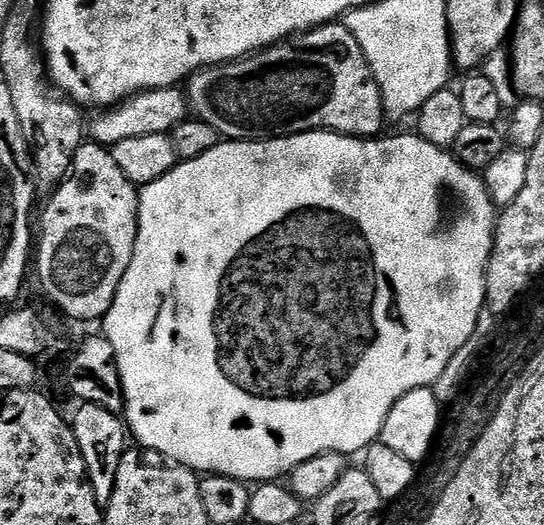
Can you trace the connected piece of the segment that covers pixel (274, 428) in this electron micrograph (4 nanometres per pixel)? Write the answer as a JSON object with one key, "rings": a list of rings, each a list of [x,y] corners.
{"rings":[[[307,131],[307,132],[306,132],[306,133],[302,133],[302,134],[301,134],[301,135],[287,135],[287,136],[286,136],[286,137],[285,137],[285,139],[262,139],[262,140],[259,140],[259,141],[222,141],[222,142],[220,142],[220,143],[219,143],[219,145],[217,145],[217,146],[216,146],[216,147],[215,147],[215,148],[214,148],[214,149],[210,149],[210,153],[202,153],[202,157],[194,157],[194,158],[193,158],[193,159],[185,159],[185,160],[183,160],[183,161],[180,161],[180,162],[177,162],[177,164],[176,164],[176,166],[175,166],[175,167],[173,167],[173,168],[172,168],[172,170],[171,170],[171,171],[167,171],[167,173],[166,173],[166,174],[165,174],[165,175],[163,175],[163,176],[162,176],[162,177],[158,177],[158,181],[154,181],[154,182],[153,182],[153,183],[145,183],[145,184],[143,184],[143,186],[141,186],[141,187],[140,187],[140,188],[139,188],[139,193],[140,193],[140,212],[139,212],[139,213],[138,213],[138,233],[137,233],[137,234],[136,234],[136,244],[135,244],[135,245],[134,245],[134,257],[130,257],[130,265],[129,265],[129,266],[128,266],[128,268],[127,268],[127,269],[126,269],[126,273],[125,273],[125,274],[124,274],[124,276],[123,276],[123,277],[122,277],[122,281],[121,281],[121,282],[120,282],[120,284],[119,284],[119,285],[118,285],[118,289],[117,289],[117,290],[116,290],[116,296],[115,296],[115,297],[114,297],[114,301],[113,301],[113,302],[112,302],[112,304],[111,304],[111,305],[110,305],[110,309],[109,309],[109,310],[108,310],[108,314],[107,314],[107,315],[105,315],[105,316],[104,316],[104,318],[103,318],[103,320],[102,320],[102,326],[104,326],[104,328],[102,328],[102,334],[103,334],[103,336],[104,336],[104,338],[106,338],[106,339],[108,339],[108,340],[109,340],[109,341],[110,341],[110,345],[114,345],[114,353],[115,353],[115,354],[116,354],[116,364],[117,364],[117,365],[118,365],[118,369],[119,369],[119,370],[120,370],[120,376],[121,376],[121,377],[122,377],[122,389],[123,389],[123,390],[124,390],[124,411],[125,411],[125,412],[126,412],[126,427],[127,427],[127,430],[128,430],[128,431],[129,431],[129,432],[130,432],[130,435],[131,435],[131,438],[132,438],[132,439],[133,439],[133,440],[134,440],[134,438],[136,438],[136,439],[137,439],[137,441],[138,441],[138,442],[140,442],[140,443],[141,443],[141,445],[140,445],[140,444],[139,444],[139,446],[140,446],[140,447],[141,447],[141,448],[144,448],[144,447],[149,447],[149,449],[150,449],[150,450],[152,450],[152,451],[157,451],[157,453],[158,453],[158,454],[160,454],[160,455],[165,455],[165,457],[166,457],[166,458],[168,458],[168,459],[165,459],[165,460],[168,460],[168,461],[171,461],[171,462],[172,462],[172,463],[173,463],[173,464],[176,464],[176,465],[179,465],[179,466],[182,466],[182,467],[188,467],[188,468],[190,468],[190,470],[192,470],[192,471],[195,471],[195,472],[197,472],[197,473],[203,473],[203,474],[204,474],[204,475],[225,475],[225,476],[226,476],[226,477],[234,477],[234,478],[235,478],[235,479],[241,479],[241,480],[242,480],[242,482],[243,482],[243,483],[246,483],[246,484],[249,484],[249,485],[259,485],[259,484],[265,484],[265,483],[270,483],[270,482],[273,482],[273,481],[280,481],[280,480],[283,480],[283,479],[284,479],[284,478],[285,478],[285,477],[288,477],[288,476],[291,476],[291,474],[292,474],[292,470],[293,470],[293,469],[295,469],[295,467],[297,467],[297,466],[298,466],[298,465],[302,465],[302,461],[310,461],[310,457],[318,457],[318,456],[319,456],[319,455],[321,455],[321,454],[322,454],[322,453],[326,453],[326,452],[327,452],[327,451],[342,451],[342,452],[345,452],[345,453],[351,453],[351,451],[360,451],[360,450],[361,450],[361,451],[360,451],[360,452],[363,452],[363,451],[364,451],[364,450],[365,450],[365,449],[367,449],[367,448],[369,448],[369,447],[371,447],[371,446],[372,446],[372,444],[373,444],[373,443],[375,443],[375,442],[377,442],[377,440],[379,440],[379,437],[380,437],[380,430],[381,430],[381,429],[382,429],[382,425],[383,425],[383,424],[384,424],[384,422],[385,422],[385,421],[386,421],[386,417],[387,417],[387,416],[388,416],[388,414],[389,414],[389,413],[390,413],[390,409],[391,409],[391,408],[392,408],[392,407],[393,407],[393,405],[395,405],[395,404],[396,404],[396,402],[397,402],[397,401],[399,401],[399,399],[401,399],[401,398],[402,398],[402,397],[406,397],[406,393],[410,393],[410,392],[411,392],[411,391],[413,391],[413,390],[414,390],[414,389],[422,389],[422,388],[423,388],[423,387],[432,387],[432,386],[433,386],[433,385],[434,385],[434,384],[436,384],[436,382],[437,382],[437,381],[438,381],[438,377],[442,377],[442,372],[444,372],[444,371],[445,371],[445,370],[446,370],[446,365],[450,365],[450,357],[454,357],[454,353],[458,353],[458,349],[462,349],[462,345],[466,345],[466,341],[470,341],[470,337],[471,337],[471,336],[472,336],[472,334],[473,334],[473,333],[474,333],[474,329],[475,329],[475,328],[476,328],[476,326],[477,326],[477,325],[478,325],[478,317],[479,317],[479,316],[480,316],[480,315],[481,315],[481,313],[482,313],[482,312],[484,312],[484,311],[485,311],[485,310],[486,310],[486,300],[485,300],[485,297],[484,297],[484,294],[485,294],[485,293],[486,293],[486,273],[487,273],[487,272],[488,272],[488,258],[489,258],[489,257],[490,257],[490,253],[491,253],[491,252],[492,252],[492,246],[493,246],[493,245],[494,245],[494,237],[495,237],[495,236],[496,236],[496,220],[497,220],[497,218],[498,218],[498,208],[497,208],[497,206],[496,206],[496,205],[495,205],[495,204],[494,204],[494,203],[493,203],[493,202],[492,202],[492,197],[491,197],[491,193],[489,193],[489,192],[488,192],[488,187],[487,187],[487,185],[486,185],[486,183],[485,183],[485,182],[484,182],[484,180],[483,180],[483,178],[481,178],[481,176],[480,176],[480,175],[479,175],[479,174],[477,174],[477,172],[474,172],[474,171],[471,171],[471,170],[470,170],[470,168],[469,168],[469,167],[464,167],[464,166],[463,166],[463,165],[462,165],[462,164],[461,164],[461,163],[460,163],[460,160],[459,160],[459,159],[457,159],[457,158],[456,158],[456,156],[455,156],[455,154],[453,154],[453,152],[452,152],[452,151],[451,151],[451,150],[448,150],[448,149],[445,149],[445,148],[443,148],[443,147],[439,147],[439,146],[438,146],[438,145],[430,145],[430,141],[426,141],[426,140],[425,140],[425,139],[421,139],[421,138],[420,138],[420,136],[419,136],[419,134],[416,134],[416,133],[411,133],[411,134],[412,134],[412,135],[392,135],[392,136],[390,136],[390,137],[389,137],[389,139],[384,139],[384,138],[385,138],[385,137],[373,137],[373,138],[371,138],[371,139],[354,139],[354,138],[352,138],[352,136],[351,136],[351,135],[338,135],[338,134],[336,134],[336,132],[334,132],[334,131]]]}

